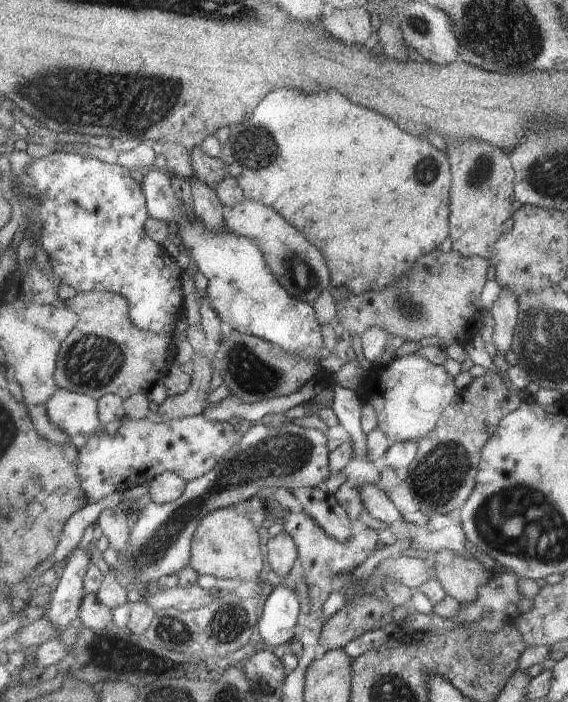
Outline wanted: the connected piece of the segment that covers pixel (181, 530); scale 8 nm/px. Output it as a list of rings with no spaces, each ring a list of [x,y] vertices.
[[[258,422],[210,473],[188,483],[185,492],[176,501],[163,504],[148,499],[137,508],[127,548],[120,553],[109,547],[104,553],[106,564],[129,586],[140,589],[160,584],[163,577],[179,574],[177,572],[191,564],[192,540],[207,513],[245,502],[256,495],[257,490],[269,486],[292,490],[323,486],[333,475],[327,440],[323,432],[292,422],[277,427],[267,427]]]

